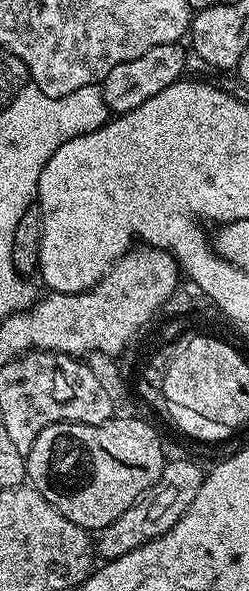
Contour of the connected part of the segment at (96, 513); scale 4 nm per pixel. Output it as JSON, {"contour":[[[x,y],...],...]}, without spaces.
{"contour":[[[112,417],[101,425],[85,425],[84,423],[54,423],[41,433],[37,433],[37,441],[25,453],[27,460],[27,479],[53,509],[57,509],[73,525],[82,527],[88,533],[98,533],[108,527],[129,505],[133,505],[161,477],[165,466],[163,459],[163,443],[159,435],[143,419],[136,417]]]}

